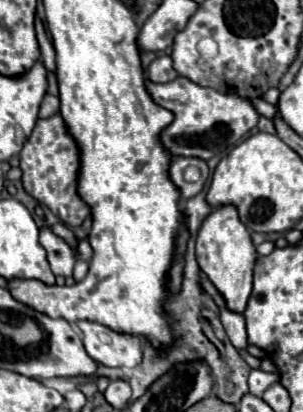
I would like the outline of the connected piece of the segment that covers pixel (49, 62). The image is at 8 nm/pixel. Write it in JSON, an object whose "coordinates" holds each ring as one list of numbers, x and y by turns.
{"coordinates":[[38,17,35,19,35,31,39,43,39,51,41,51,41,61,45,63,45,67,51,73,55,73,55,49,53,49,52,43,47,37,46,29]]}

